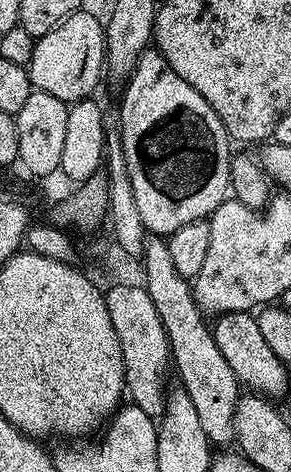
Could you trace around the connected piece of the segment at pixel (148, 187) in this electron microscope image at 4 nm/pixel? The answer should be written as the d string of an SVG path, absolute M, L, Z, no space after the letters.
M148 47L142 52L125 85L120 122L122 150L128 163L128 179L132 179L132 195L136 195L136 208L140 211L143 226L151 234L169 235L175 233L184 223L209 218L216 207L223 205L232 193L231 142L216 111L208 107L200 91L188 87L188 83L184 83L184 79L180 79L176 71L172 71L168 59L164 59L154 47Z

